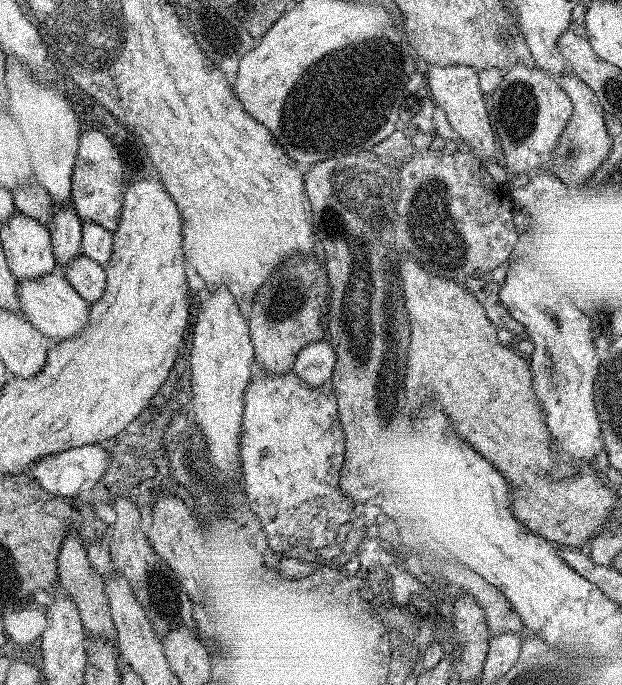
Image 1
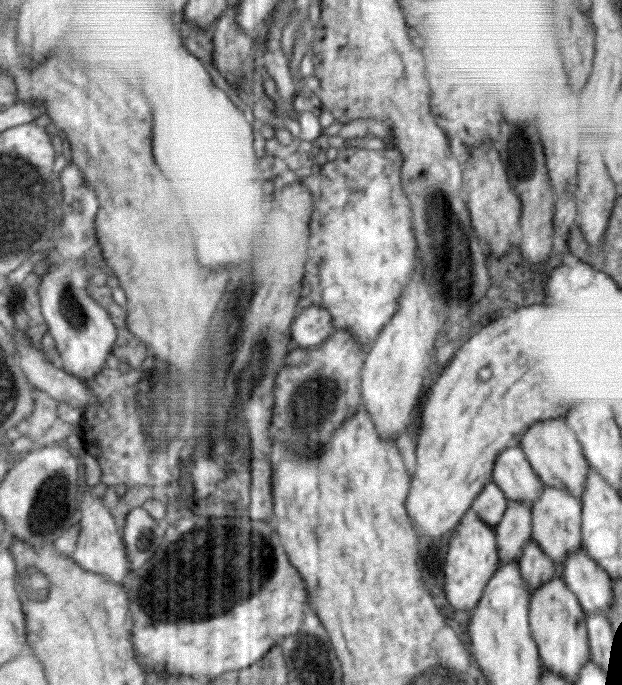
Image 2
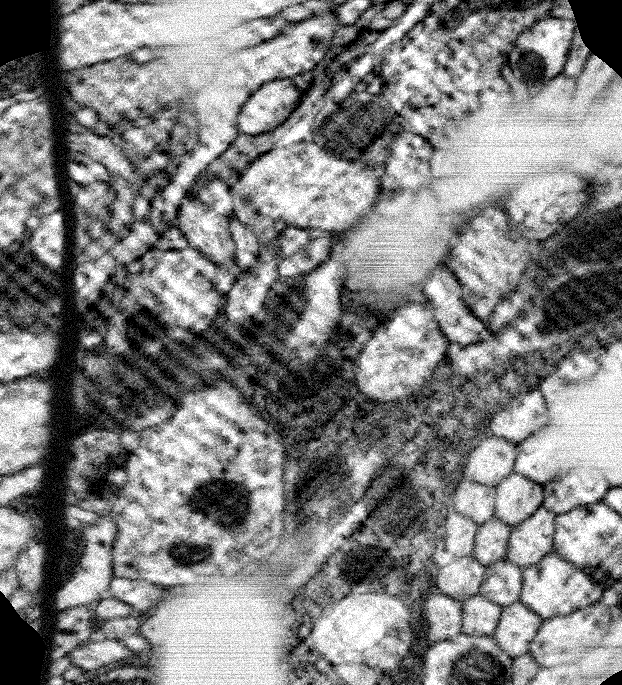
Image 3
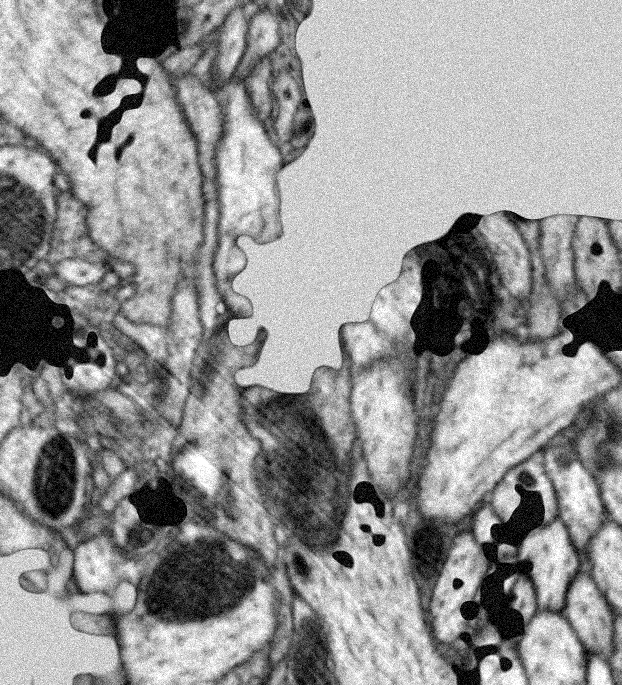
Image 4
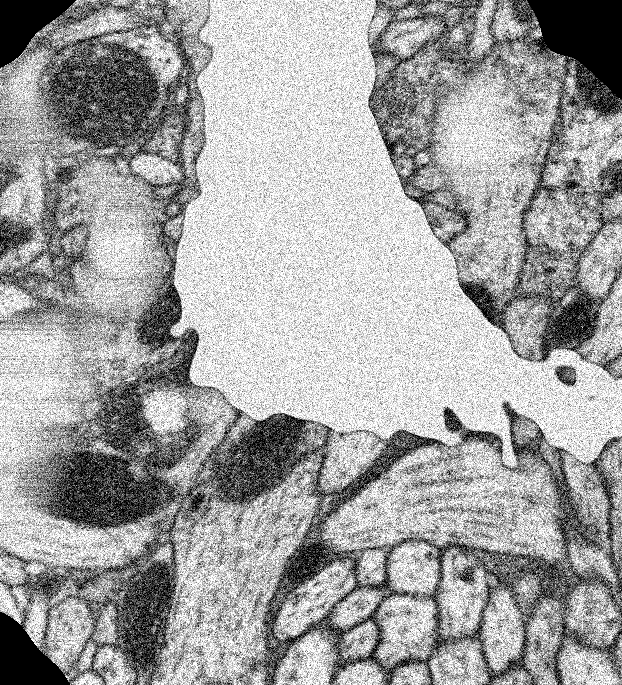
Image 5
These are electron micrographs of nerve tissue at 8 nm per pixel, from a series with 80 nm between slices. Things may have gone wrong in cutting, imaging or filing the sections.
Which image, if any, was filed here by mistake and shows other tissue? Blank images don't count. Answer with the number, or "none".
3

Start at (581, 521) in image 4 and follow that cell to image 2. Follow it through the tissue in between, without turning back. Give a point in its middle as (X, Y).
(558, 461)

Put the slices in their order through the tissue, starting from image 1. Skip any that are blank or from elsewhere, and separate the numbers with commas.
1, 2, 5, 4

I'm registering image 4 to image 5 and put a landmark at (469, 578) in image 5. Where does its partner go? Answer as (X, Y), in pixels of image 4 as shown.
(569, 460)

